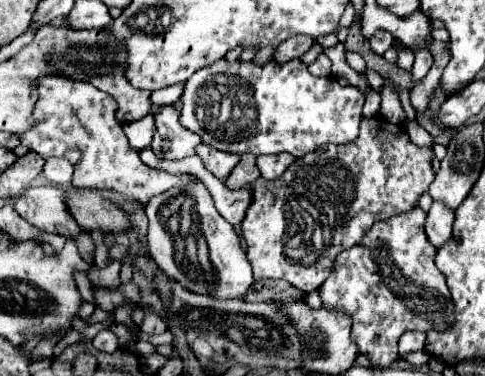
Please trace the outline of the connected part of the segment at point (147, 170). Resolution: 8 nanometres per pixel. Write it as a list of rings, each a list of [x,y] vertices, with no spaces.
[[[64,73],[42,75],[36,81],[36,87],[40,99],[32,113],[32,127],[18,137],[20,145],[44,159],[64,157],[64,153],[72,149],[80,151],[80,161],[74,165],[72,187],[98,191],[112,189],[146,205],[156,193],[172,187],[184,187],[190,181],[188,175],[170,175],[142,163],[138,151],[130,147],[122,125],[116,119],[118,105],[112,95],[92,87],[88,81],[78,81]]]

